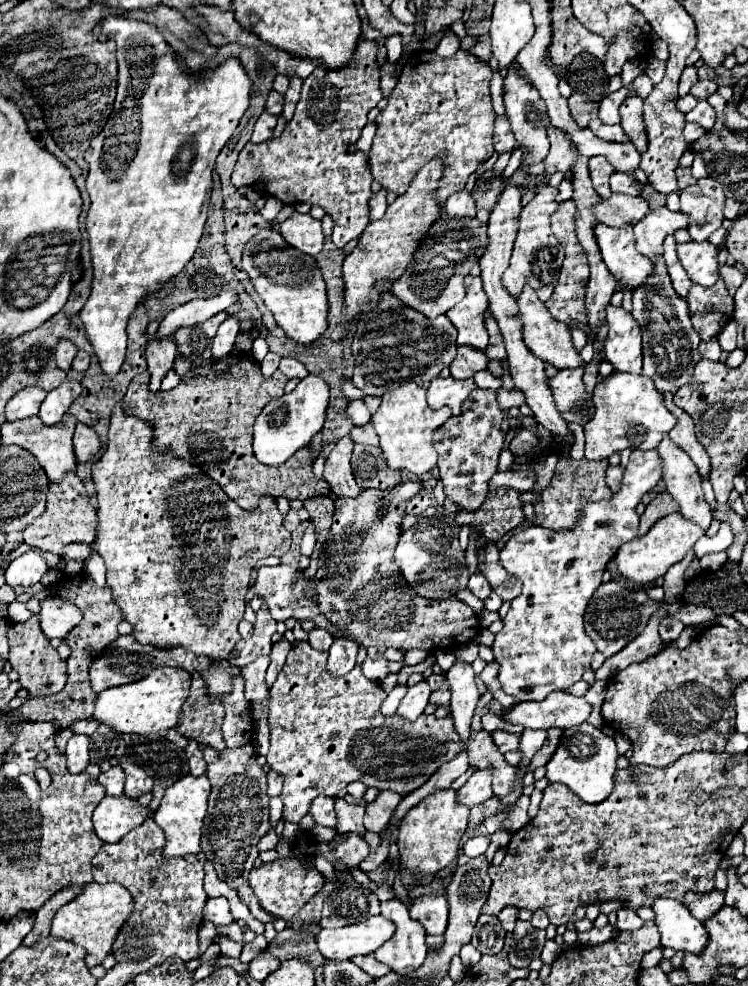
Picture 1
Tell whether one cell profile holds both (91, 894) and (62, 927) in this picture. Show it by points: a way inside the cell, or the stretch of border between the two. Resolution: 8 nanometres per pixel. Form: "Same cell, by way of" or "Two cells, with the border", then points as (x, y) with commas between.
Same cell, by way of (74, 913)

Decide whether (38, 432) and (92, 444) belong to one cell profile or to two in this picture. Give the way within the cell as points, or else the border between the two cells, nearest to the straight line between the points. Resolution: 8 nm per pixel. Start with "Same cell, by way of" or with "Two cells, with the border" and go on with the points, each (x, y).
Two cells, with the border (77, 464), (74, 455), (72, 439), (78, 422)

